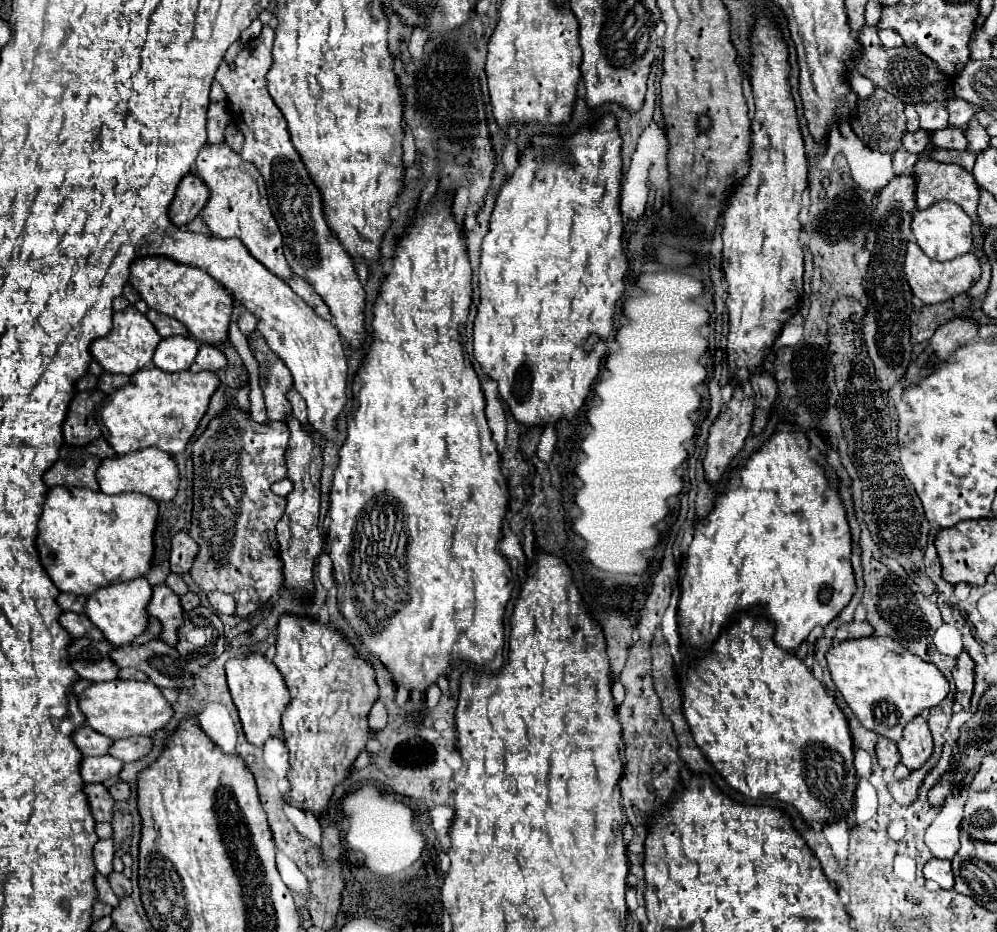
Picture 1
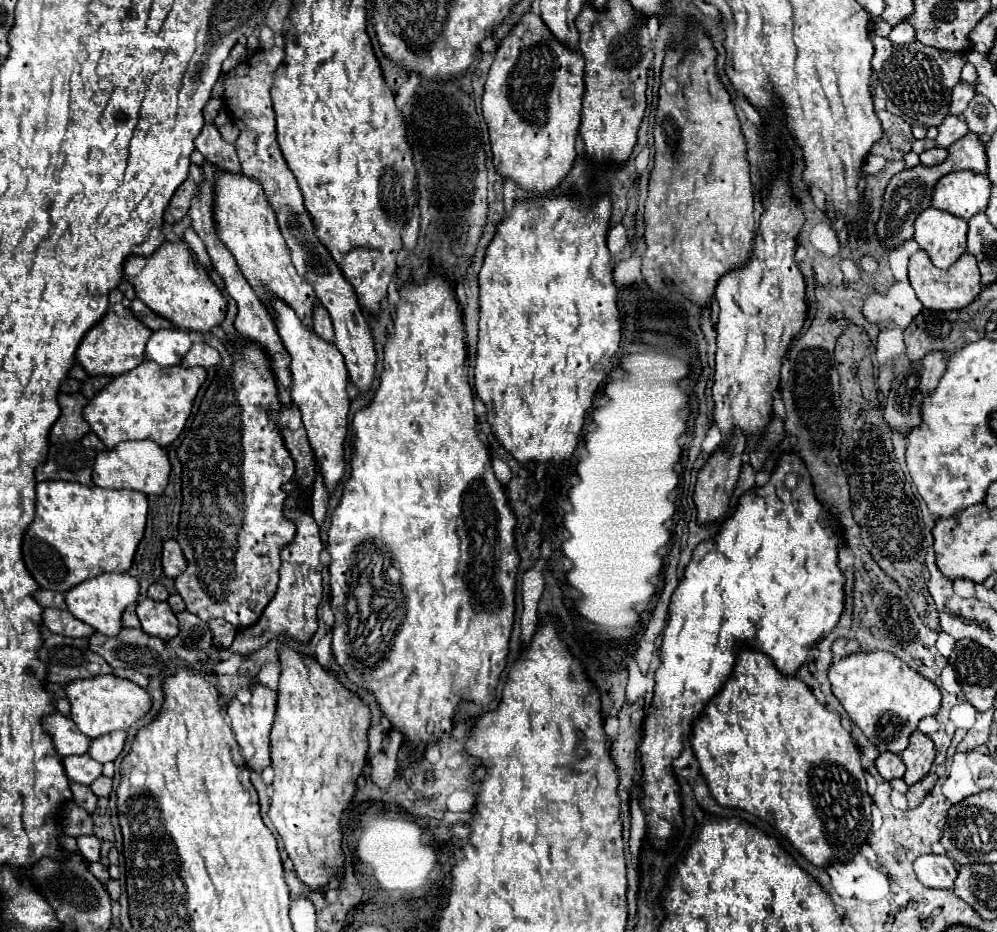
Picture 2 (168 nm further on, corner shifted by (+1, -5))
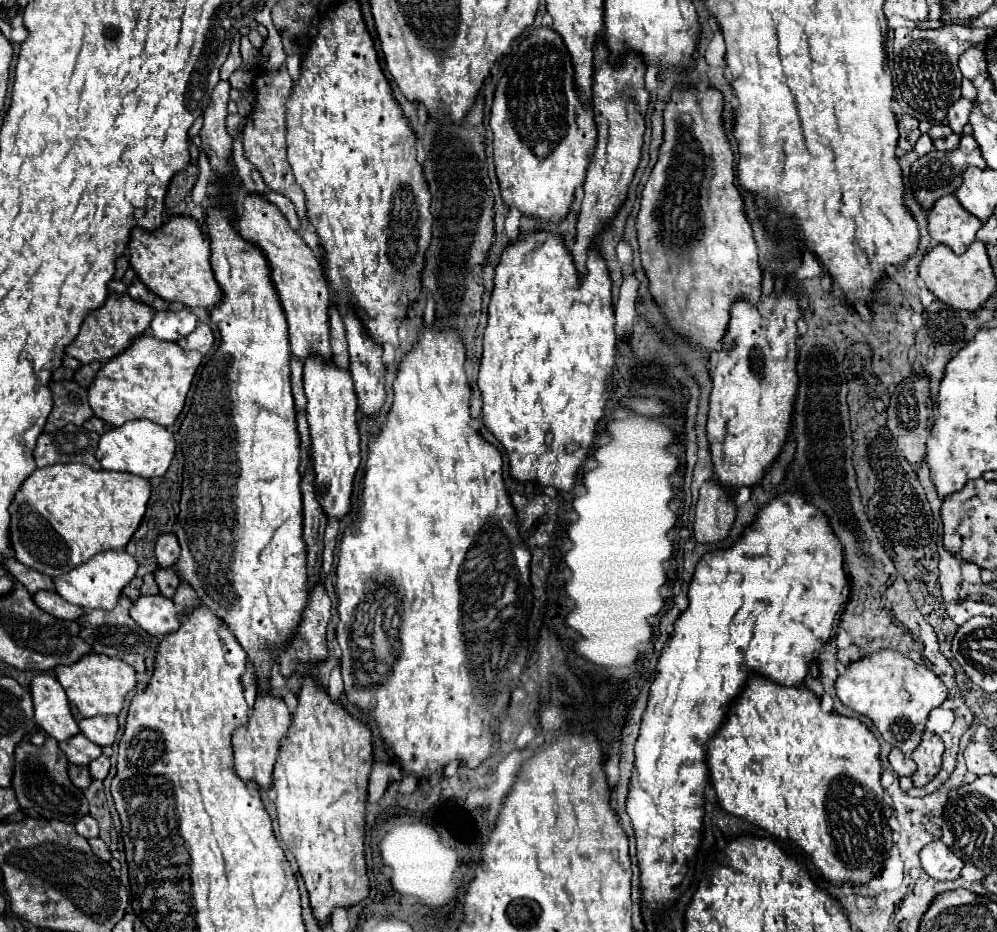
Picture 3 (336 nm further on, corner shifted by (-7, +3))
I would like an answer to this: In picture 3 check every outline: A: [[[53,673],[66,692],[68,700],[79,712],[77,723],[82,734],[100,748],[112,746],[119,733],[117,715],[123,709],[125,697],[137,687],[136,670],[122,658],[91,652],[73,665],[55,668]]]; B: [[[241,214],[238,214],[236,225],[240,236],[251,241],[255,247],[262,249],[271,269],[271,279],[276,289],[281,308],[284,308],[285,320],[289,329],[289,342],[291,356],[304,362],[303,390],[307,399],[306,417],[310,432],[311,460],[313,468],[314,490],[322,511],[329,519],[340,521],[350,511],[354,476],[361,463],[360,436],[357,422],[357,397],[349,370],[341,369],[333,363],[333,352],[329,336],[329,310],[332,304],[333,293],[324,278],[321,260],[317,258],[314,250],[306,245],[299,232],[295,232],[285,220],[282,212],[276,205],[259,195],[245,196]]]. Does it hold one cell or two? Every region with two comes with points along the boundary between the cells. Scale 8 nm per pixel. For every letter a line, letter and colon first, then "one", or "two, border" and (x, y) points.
A: two, border (116, 715), (98, 715), (80, 717)
B: two, border (331, 360), (327, 361), (318, 355), (310, 355), (303, 361)

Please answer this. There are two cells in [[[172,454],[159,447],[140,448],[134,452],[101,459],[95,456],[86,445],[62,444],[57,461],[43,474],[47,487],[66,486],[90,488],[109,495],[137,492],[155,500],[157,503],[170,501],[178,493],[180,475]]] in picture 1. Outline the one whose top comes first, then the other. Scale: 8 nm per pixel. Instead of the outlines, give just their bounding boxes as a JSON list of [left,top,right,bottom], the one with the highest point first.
[[43,443,101,491],[96,447,180,503]]

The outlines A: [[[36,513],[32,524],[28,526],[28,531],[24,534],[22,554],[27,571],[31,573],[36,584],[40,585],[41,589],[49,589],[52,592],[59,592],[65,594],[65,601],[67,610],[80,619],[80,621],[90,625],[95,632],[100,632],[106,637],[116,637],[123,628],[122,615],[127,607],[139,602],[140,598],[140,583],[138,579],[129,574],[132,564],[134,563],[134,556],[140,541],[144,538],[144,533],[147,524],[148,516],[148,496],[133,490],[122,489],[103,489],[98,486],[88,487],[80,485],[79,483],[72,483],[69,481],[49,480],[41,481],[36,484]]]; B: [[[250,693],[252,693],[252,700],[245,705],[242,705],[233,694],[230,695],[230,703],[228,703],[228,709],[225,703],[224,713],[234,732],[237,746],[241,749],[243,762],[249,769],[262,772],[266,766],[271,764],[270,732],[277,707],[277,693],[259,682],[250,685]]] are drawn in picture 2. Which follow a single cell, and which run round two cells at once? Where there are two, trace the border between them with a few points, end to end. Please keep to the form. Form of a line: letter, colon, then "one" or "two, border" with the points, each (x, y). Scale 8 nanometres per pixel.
A: two, border (128, 573), (109, 572), (98, 574), (76, 584), (65, 594)
B: one

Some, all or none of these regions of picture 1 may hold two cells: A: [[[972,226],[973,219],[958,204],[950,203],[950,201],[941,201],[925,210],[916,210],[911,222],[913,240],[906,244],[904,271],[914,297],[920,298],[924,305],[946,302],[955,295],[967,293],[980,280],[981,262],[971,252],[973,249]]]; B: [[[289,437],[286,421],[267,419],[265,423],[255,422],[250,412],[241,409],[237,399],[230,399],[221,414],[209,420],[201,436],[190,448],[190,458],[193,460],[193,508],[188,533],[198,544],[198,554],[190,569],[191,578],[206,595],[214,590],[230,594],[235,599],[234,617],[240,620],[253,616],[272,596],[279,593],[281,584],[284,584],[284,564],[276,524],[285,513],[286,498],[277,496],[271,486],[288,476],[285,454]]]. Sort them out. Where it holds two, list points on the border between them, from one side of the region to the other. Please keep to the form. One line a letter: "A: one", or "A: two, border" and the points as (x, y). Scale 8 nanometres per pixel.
A: two, border (913, 239), (929, 258), (936, 261), (946, 261), (961, 253), (970, 251)
B: one

